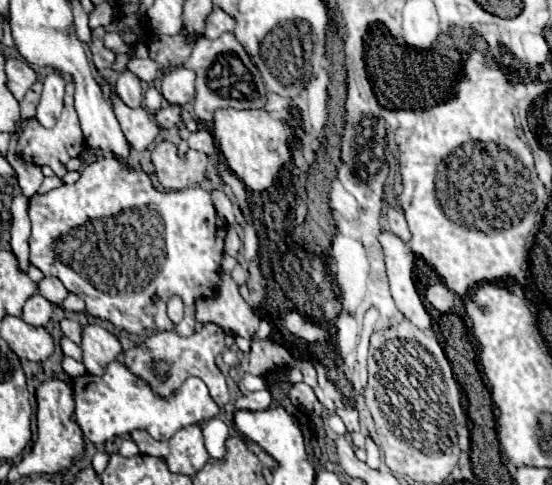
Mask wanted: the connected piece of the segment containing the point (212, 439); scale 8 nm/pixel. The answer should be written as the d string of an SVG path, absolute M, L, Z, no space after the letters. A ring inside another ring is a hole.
M212 418L212 420L204 422L202 432L204 432L204 446L210 454L210 458L212 460L224 458L224 454L226 454L224 442L228 438L228 426L220 418Z

